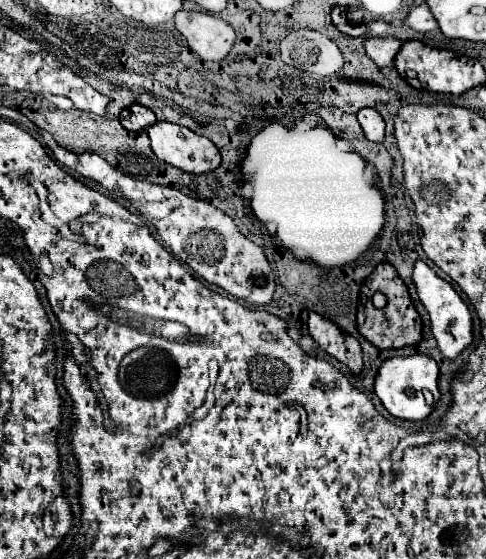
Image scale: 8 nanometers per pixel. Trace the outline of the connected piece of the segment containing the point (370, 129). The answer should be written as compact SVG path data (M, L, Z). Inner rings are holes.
M361 109L357 113L357 119L363 127L363 133L369 141L383 141L385 137L385 121L375 109Z

